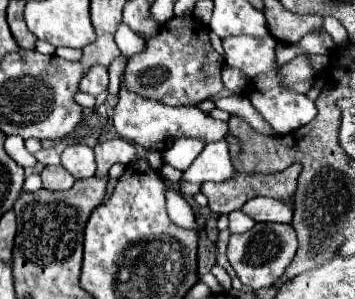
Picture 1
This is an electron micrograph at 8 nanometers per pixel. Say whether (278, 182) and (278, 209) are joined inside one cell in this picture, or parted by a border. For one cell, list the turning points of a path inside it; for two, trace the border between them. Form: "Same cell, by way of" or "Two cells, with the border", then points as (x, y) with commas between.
Two cells, with the border (241, 210), (244, 207), (244, 204), (248, 202), (248, 200), (251, 200), (252, 198), (258, 196), (269, 196), (273, 199), (285, 199), (292, 201)

